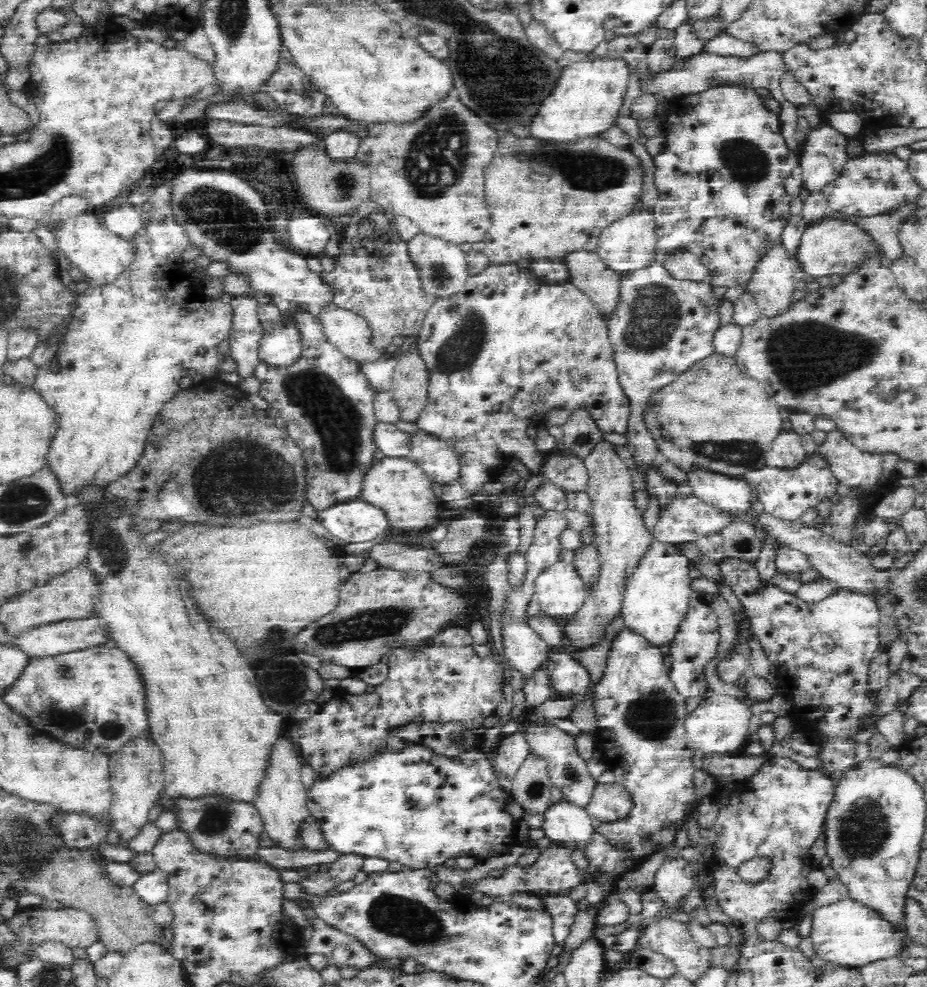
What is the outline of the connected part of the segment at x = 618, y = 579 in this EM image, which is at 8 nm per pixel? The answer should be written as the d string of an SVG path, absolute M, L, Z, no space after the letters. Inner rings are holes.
M603 433L592 445L592 448L589 448L588 454L585 454L583 458L583 463L587 468L589 476L586 493L594 501L594 506L592 506L591 511L592 526L595 530L596 547L600 555L600 561L602 561L602 576L600 576L601 582L598 591L594 595L588 596L588 600L581 609L581 612L577 613L577 616L572 618L572 621L564 628L568 643L573 645L572 650L582 650L584 647L586 648L600 642L600 638L604 634L604 629L621 612L626 576L632 572L632 569L642 556L644 549L648 546L649 540L652 539L652 533L645 528L642 516L639 516L638 511L633 507L633 490L629 462L620 458L618 452L616 452L616 444L612 444L608 438L604 438Z

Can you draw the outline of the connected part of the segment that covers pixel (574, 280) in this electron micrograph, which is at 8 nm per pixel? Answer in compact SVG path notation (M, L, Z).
M577 249L568 252L562 261L566 267L566 280L586 293L602 314L609 315L619 295L621 273L608 268L596 251Z

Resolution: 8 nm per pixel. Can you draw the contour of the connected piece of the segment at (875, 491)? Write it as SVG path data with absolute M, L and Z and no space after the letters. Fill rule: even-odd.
M838 427L826 432L826 438L817 446L815 455L828 465L839 484L846 485L847 493L840 495L840 499L830 505L830 510L827 510L826 514L817 514L812 520L812 526L822 534L832 537L832 540L852 546L854 542L862 540L860 520L864 520L872 513L874 504L895 488L901 478L896 471L896 464L902 457L893 452L862 452L854 443L847 440Z

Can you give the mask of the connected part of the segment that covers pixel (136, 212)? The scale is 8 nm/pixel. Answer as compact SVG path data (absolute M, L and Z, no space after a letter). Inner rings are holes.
M123 203L101 214L99 223L119 238L131 241L145 221L141 208Z

